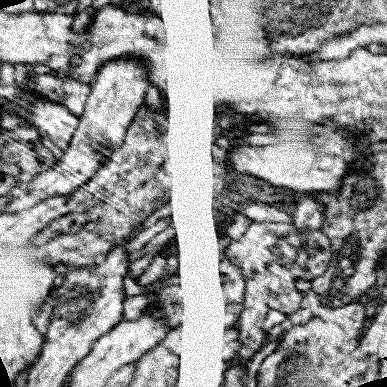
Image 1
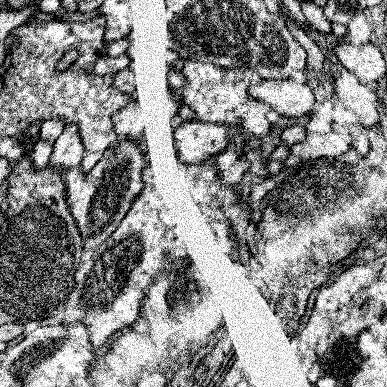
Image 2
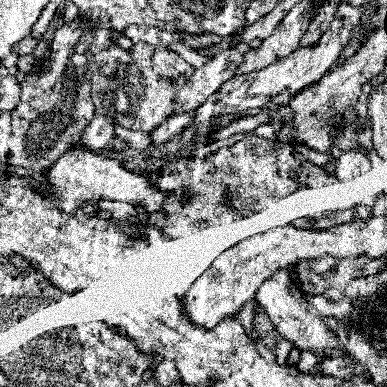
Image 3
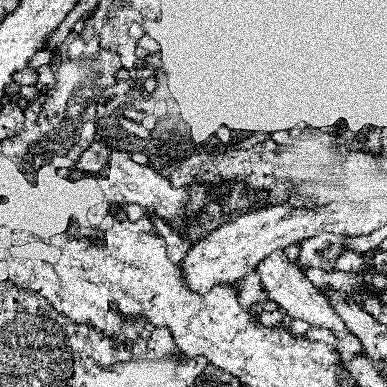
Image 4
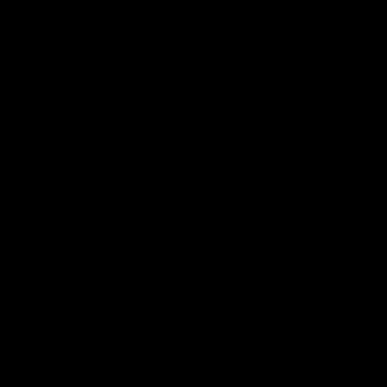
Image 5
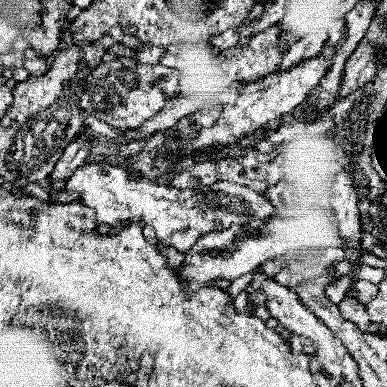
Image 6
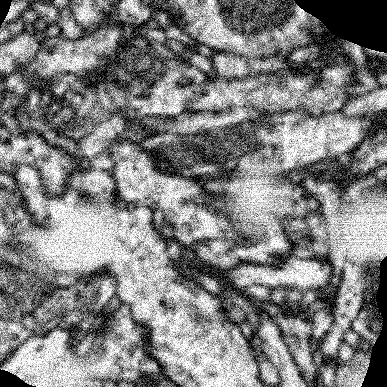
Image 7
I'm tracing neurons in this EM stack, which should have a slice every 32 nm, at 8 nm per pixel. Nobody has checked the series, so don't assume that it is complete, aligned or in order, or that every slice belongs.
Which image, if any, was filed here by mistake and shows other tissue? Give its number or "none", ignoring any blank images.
2

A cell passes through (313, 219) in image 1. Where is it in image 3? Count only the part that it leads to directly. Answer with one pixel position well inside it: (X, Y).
(99, 133)

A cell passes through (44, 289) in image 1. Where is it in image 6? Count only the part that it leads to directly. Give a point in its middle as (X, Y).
(345, 197)

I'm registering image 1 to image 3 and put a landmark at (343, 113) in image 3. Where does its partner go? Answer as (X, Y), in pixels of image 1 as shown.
(61, 317)

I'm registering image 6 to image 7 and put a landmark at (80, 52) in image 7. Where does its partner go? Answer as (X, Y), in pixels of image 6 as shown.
(50, 86)

